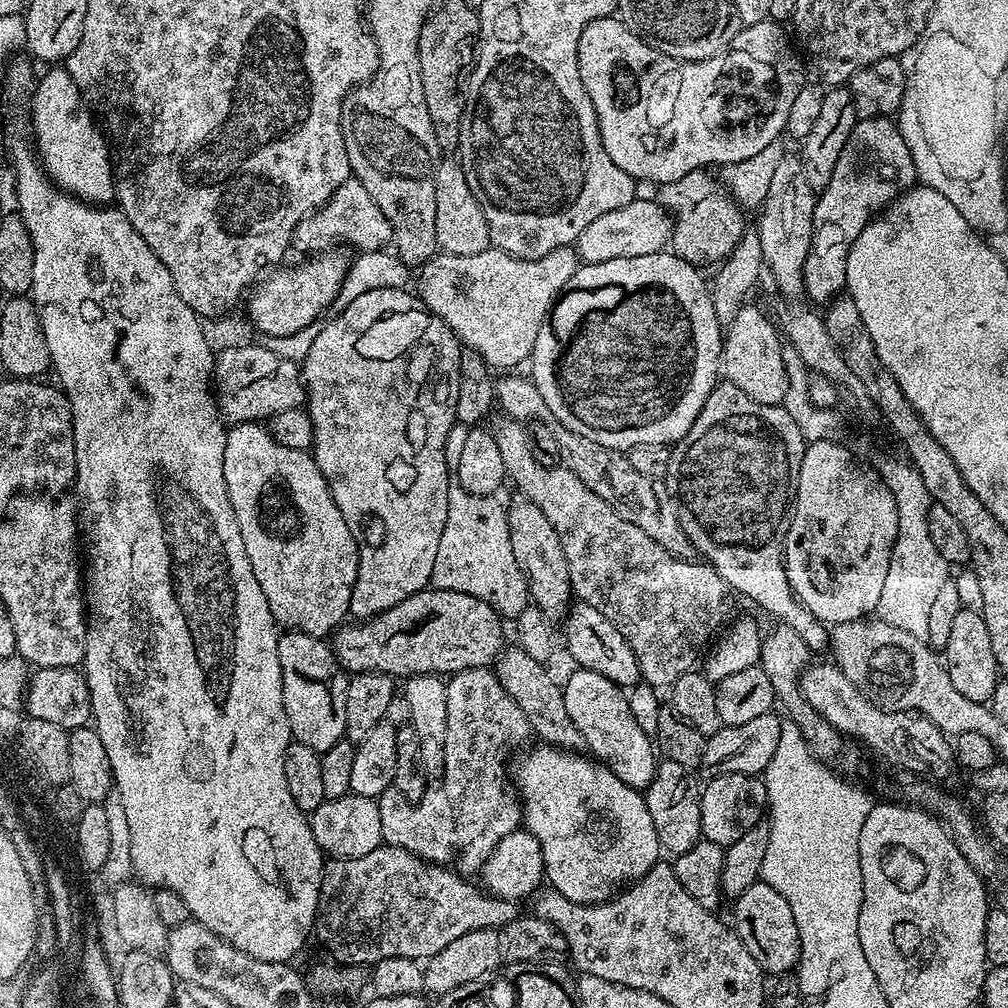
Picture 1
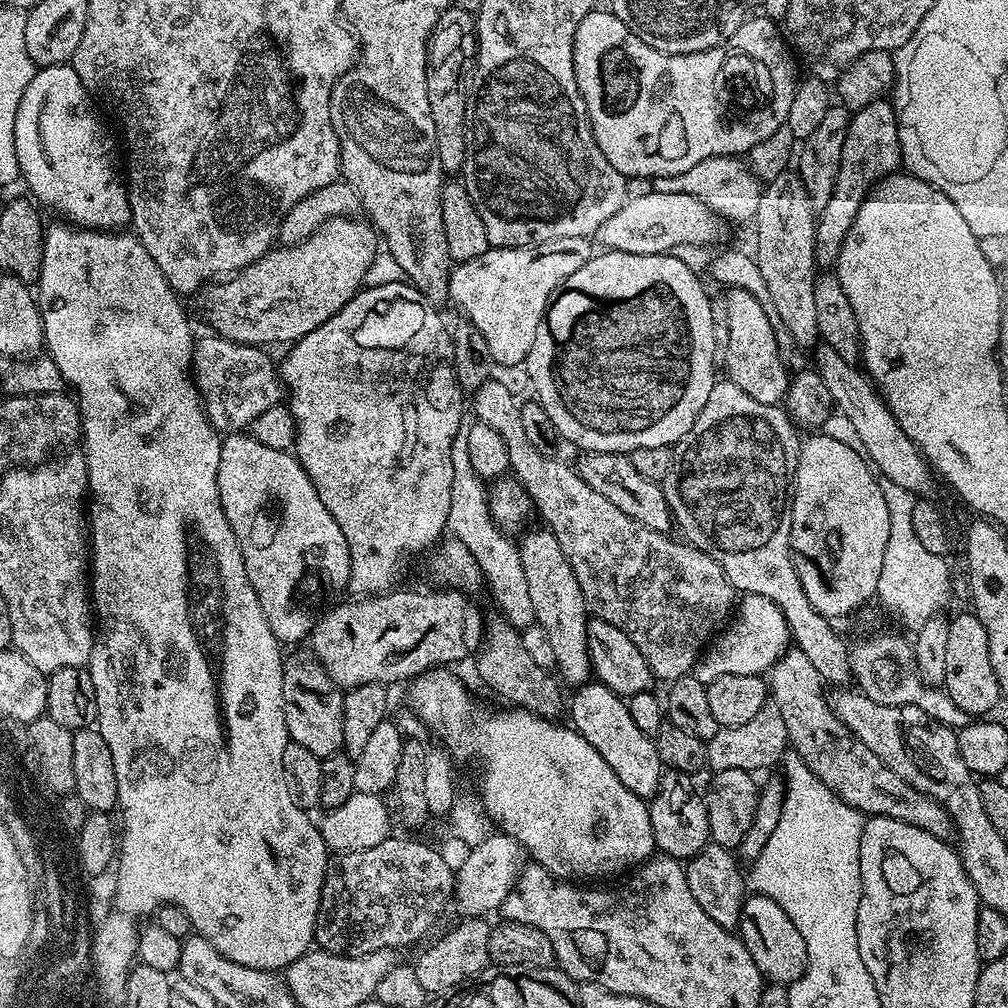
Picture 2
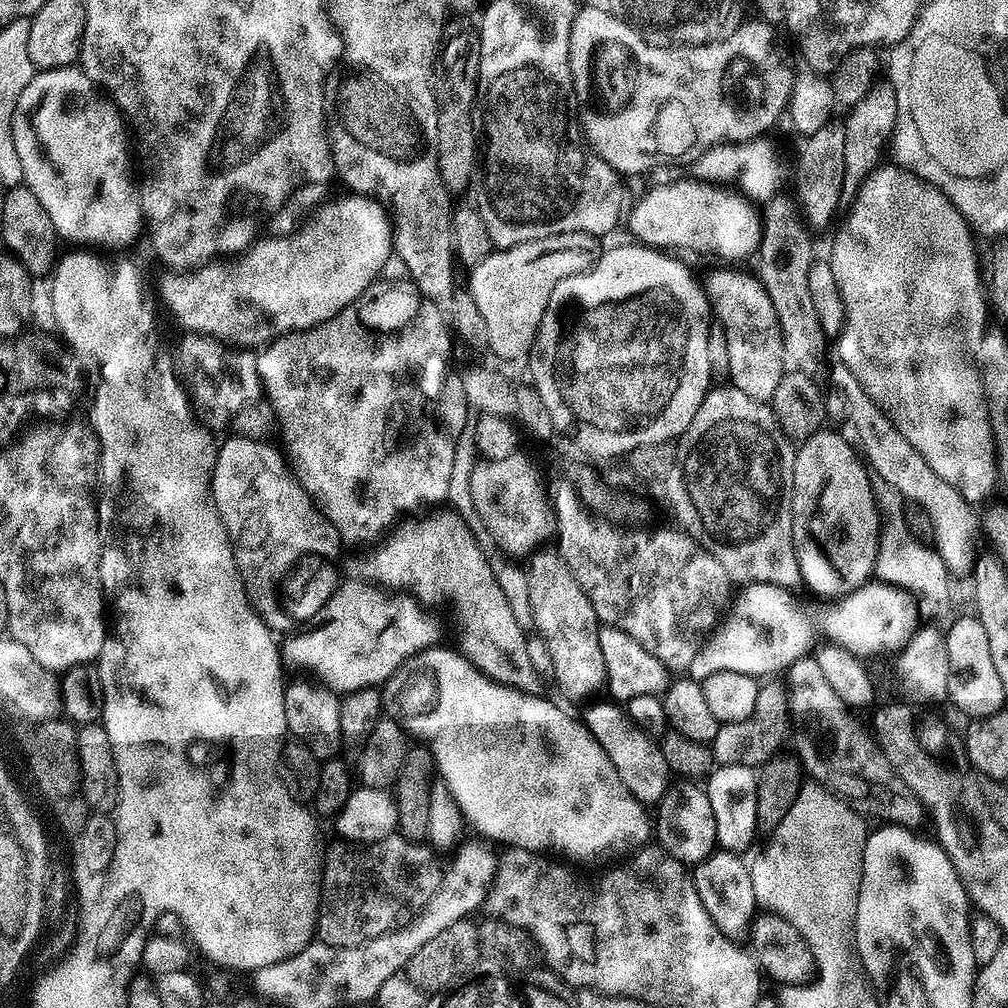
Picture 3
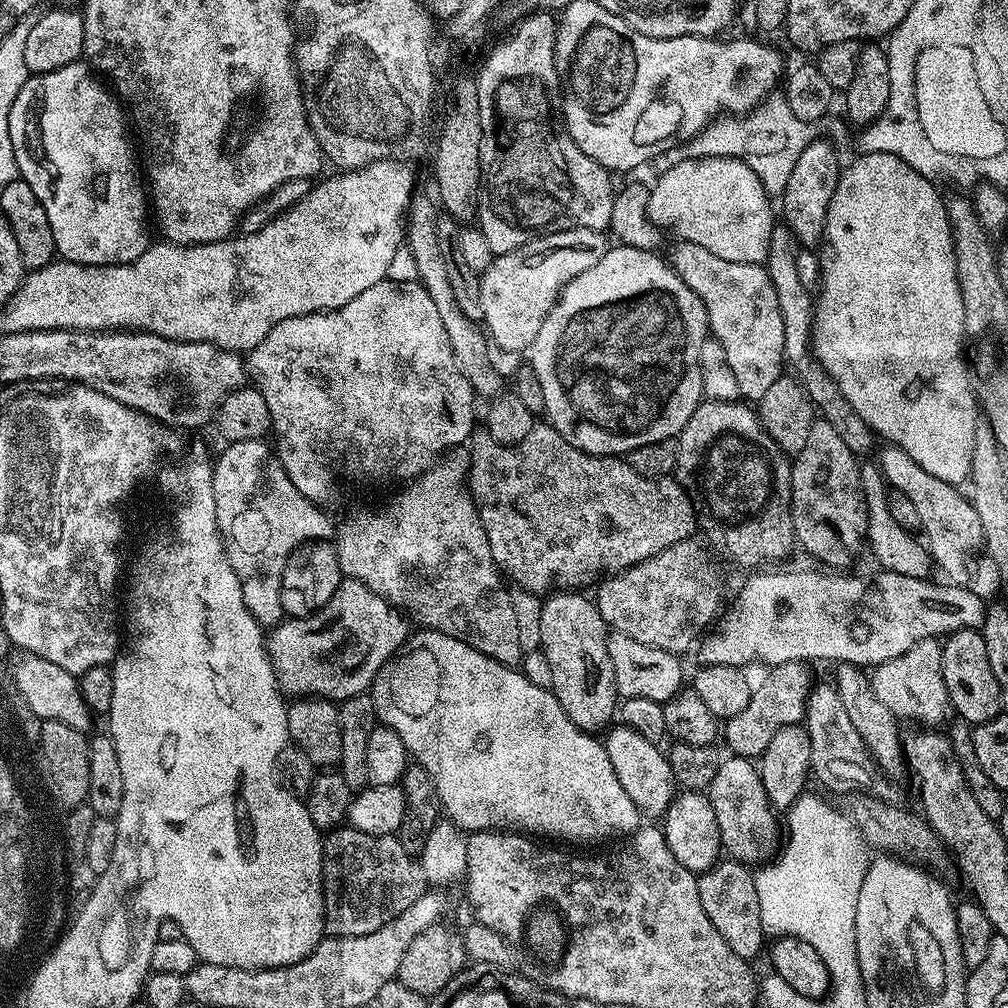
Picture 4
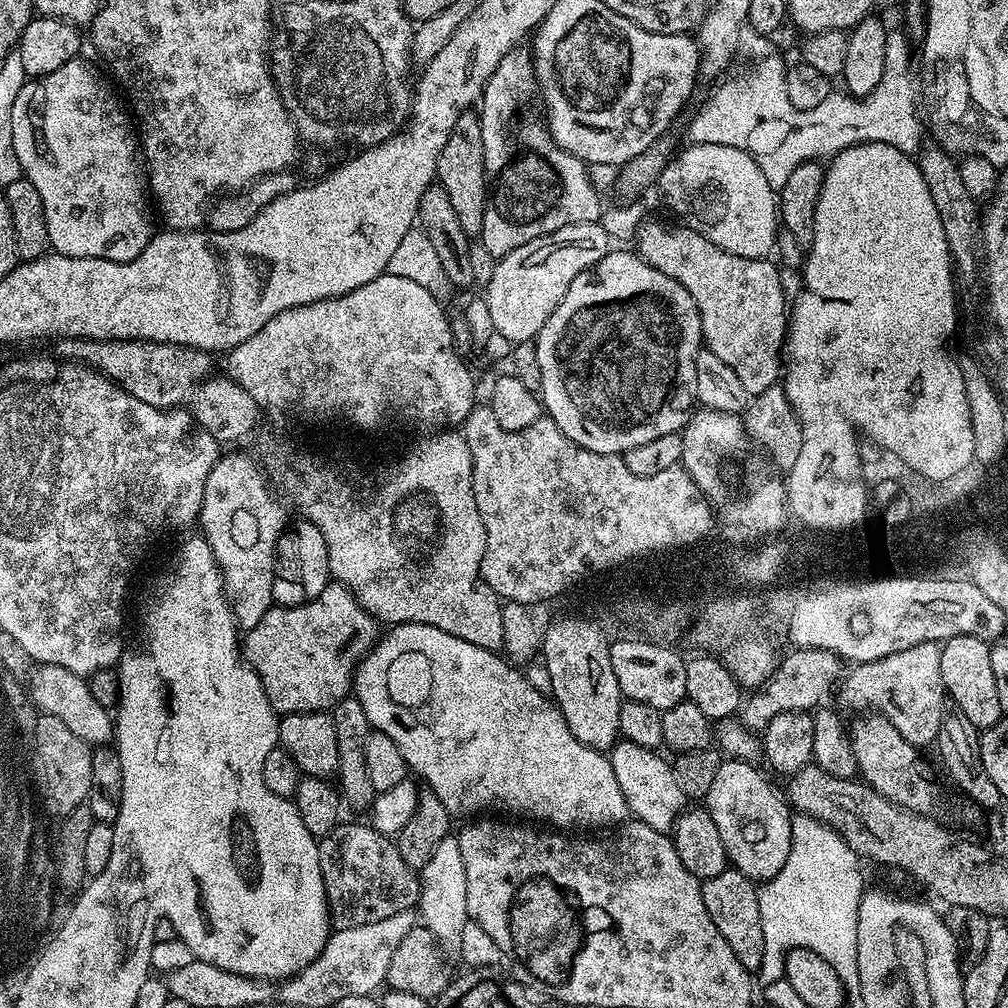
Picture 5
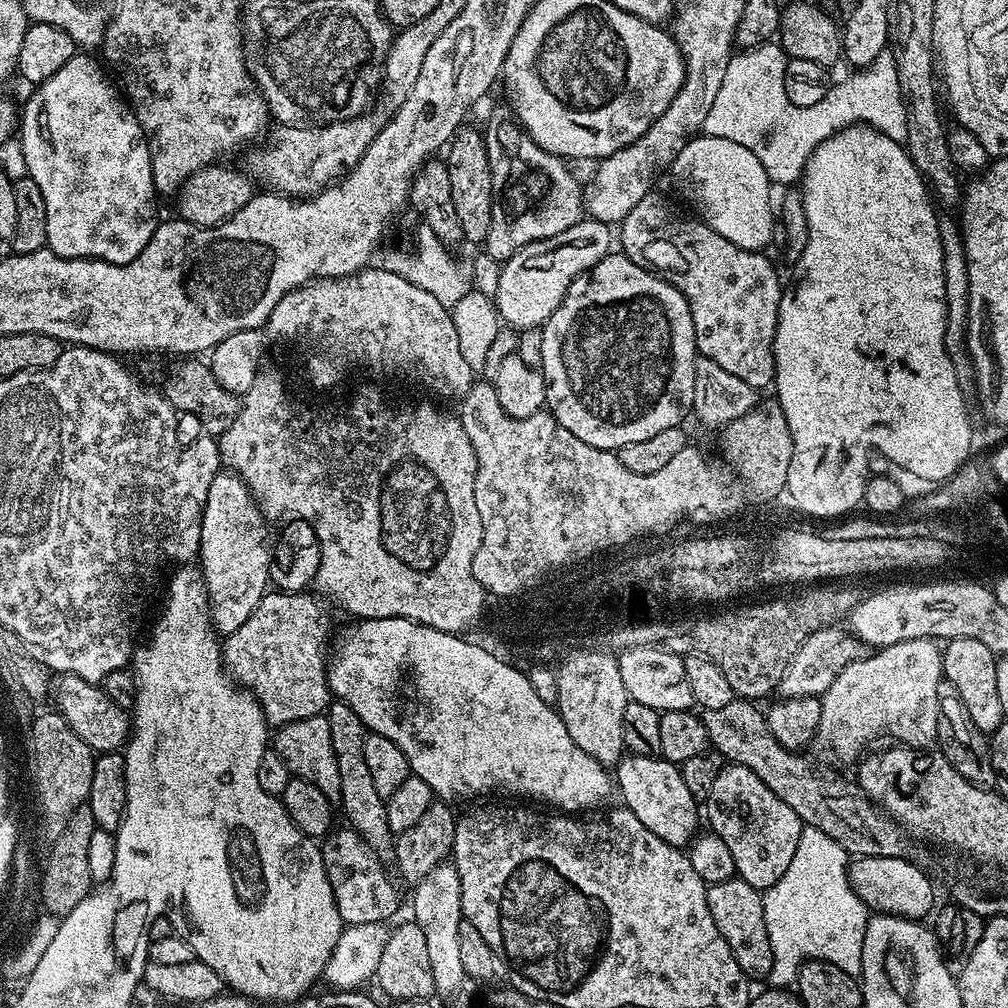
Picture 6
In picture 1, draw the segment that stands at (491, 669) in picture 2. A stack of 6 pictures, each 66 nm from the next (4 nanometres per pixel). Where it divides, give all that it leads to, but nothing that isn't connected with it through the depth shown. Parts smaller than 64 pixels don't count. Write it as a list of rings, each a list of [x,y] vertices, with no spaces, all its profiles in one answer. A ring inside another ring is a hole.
[[[518,646],[505,647],[500,653],[500,659],[494,665],[497,678],[502,686],[528,716],[528,722],[533,733],[540,735],[545,744],[553,744],[556,748],[580,750],[584,748],[582,734],[578,734],[578,726],[574,726],[574,718],[566,714],[563,687],[548,673],[549,669],[540,664],[530,654],[526,654]]]

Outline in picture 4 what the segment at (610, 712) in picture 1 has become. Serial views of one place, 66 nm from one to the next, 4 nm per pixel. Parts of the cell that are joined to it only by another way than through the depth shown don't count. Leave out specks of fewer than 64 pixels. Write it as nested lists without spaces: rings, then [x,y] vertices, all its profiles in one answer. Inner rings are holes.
[[[621,723],[609,727],[603,733],[602,743],[606,754],[610,754],[610,766],[614,766],[614,774],[618,774],[618,782],[622,782],[626,794],[630,794],[630,802],[634,802],[636,809],[645,817],[663,817],[676,796],[678,785],[661,745],[652,744],[646,738],[642,738],[638,730],[630,730]]]

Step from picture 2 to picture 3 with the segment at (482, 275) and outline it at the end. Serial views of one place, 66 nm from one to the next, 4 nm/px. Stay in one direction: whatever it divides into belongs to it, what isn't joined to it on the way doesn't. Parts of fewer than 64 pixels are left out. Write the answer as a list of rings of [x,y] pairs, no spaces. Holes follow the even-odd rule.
[[[563,232],[522,242],[513,248],[492,250],[484,260],[474,264],[472,278],[466,284],[486,318],[487,347],[492,348],[494,355],[516,360],[531,353],[554,286],[558,286],[562,278],[591,268],[600,259],[600,244],[597,237],[585,232]]]

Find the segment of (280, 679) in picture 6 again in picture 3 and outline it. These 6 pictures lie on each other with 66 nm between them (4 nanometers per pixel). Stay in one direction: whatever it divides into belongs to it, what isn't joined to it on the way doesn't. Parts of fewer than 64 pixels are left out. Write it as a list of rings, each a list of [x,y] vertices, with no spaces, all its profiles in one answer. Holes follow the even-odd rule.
[[[359,578],[360,580],[348,580],[346,579],[343,582],[340,582],[337,588],[334,590],[330,599],[325,602],[325,605],[322,606],[320,610],[318,610],[315,620],[314,626],[316,628],[310,628],[314,626],[308,626],[305,632],[296,632],[293,631],[291,635],[287,637],[288,641],[283,641],[282,644],[282,660],[285,665],[289,669],[297,668],[300,672],[313,672],[315,679],[319,681],[319,683],[323,684],[326,688],[331,688],[333,692],[337,694],[347,694],[349,692],[353,692],[354,690],[362,690],[363,688],[375,688],[377,686],[383,686],[388,683],[389,678],[393,676],[393,674],[399,670],[401,666],[408,660],[411,660],[413,656],[420,653],[423,648],[431,648],[433,645],[437,643],[436,640],[440,636],[440,628],[436,625],[436,620],[422,607],[419,600],[414,596],[410,596],[407,594],[401,594],[395,590],[385,590],[383,587],[377,586],[375,583],[369,582],[367,579]]]

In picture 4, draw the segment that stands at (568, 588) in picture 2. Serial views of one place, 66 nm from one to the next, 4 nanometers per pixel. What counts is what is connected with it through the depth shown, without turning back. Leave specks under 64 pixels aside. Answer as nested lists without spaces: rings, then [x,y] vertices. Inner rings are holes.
[[[556,590],[541,603],[540,647],[546,654],[546,662],[550,662],[550,675],[554,677],[550,691],[558,698],[562,710],[566,710],[570,722],[574,722],[574,726],[578,726],[581,732],[596,734],[613,723],[618,712],[618,697],[614,682],[614,666],[610,662],[608,649],[610,629],[605,624],[602,614],[598,614],[595,603],[589,597],[587,600],[580,595],[584,594],[576,590]]]

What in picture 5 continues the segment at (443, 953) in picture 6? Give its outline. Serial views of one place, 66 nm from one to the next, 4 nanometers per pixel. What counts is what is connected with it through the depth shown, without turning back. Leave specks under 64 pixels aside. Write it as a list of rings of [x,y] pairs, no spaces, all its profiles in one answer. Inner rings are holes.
[[[455,835],[443,836],[430,854],[430,862],[419,869],[420,899],[418,920],[436,939],[440,951],[445,954],[459,953],[462,946],[462,929],[470,923],[466,906],[466,866],[462,866],[462,850]]]

